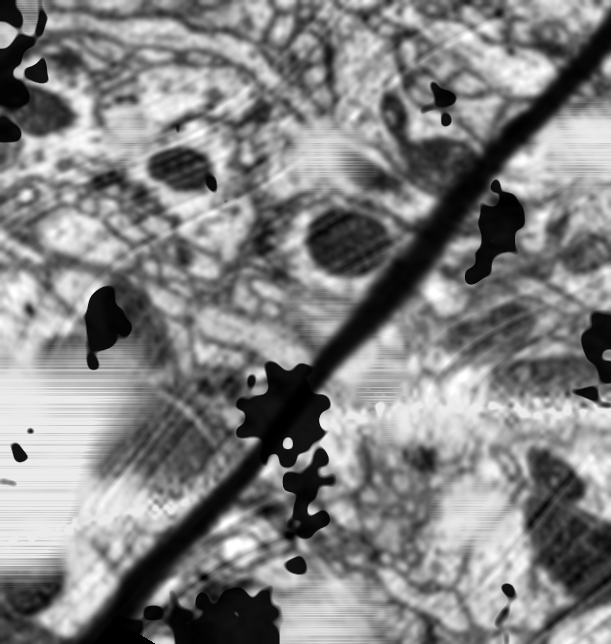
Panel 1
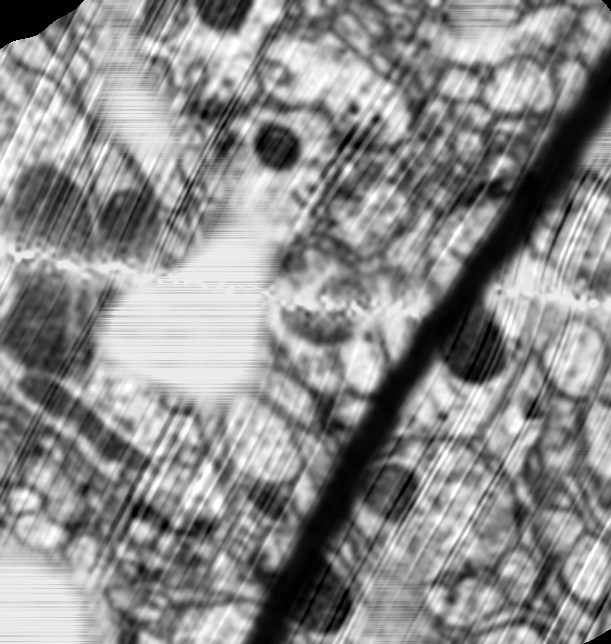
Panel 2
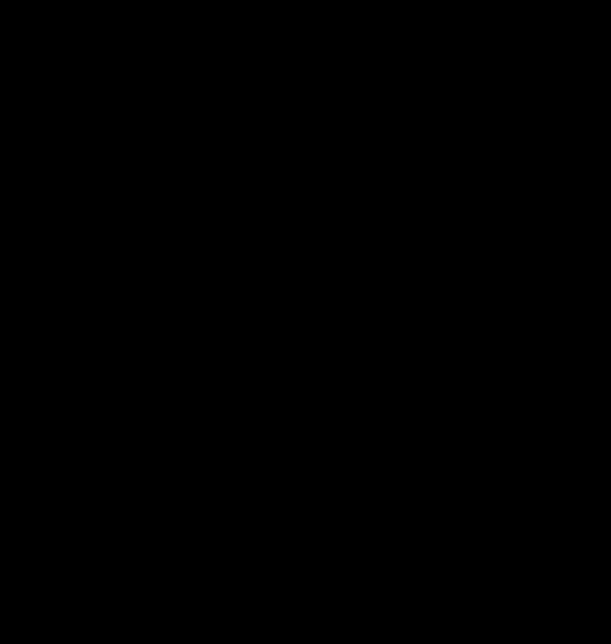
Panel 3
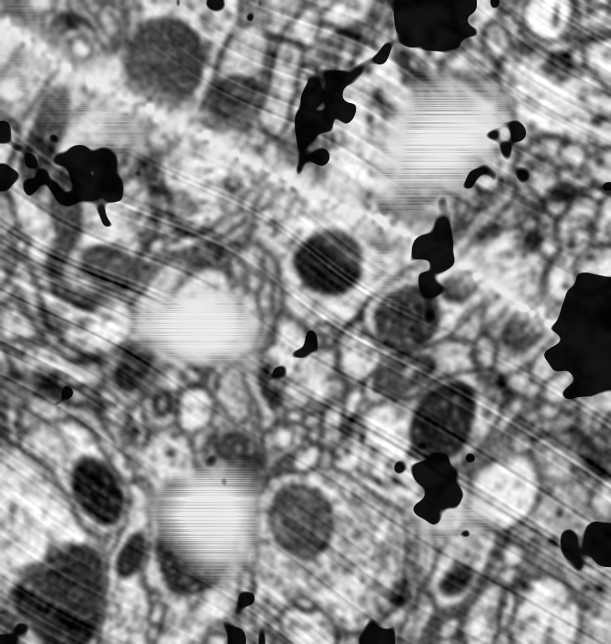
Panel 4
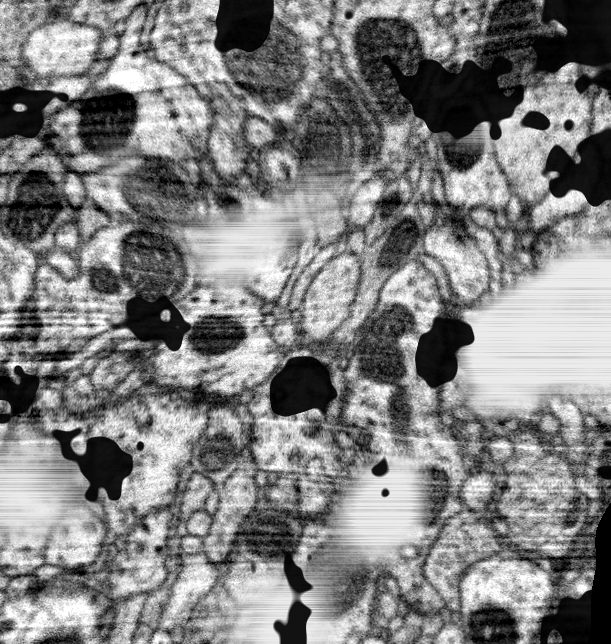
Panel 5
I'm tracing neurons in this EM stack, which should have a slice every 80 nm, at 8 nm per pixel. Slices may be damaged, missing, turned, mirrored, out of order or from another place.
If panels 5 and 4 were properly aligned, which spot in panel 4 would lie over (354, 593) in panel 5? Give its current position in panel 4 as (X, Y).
(145, 45)

